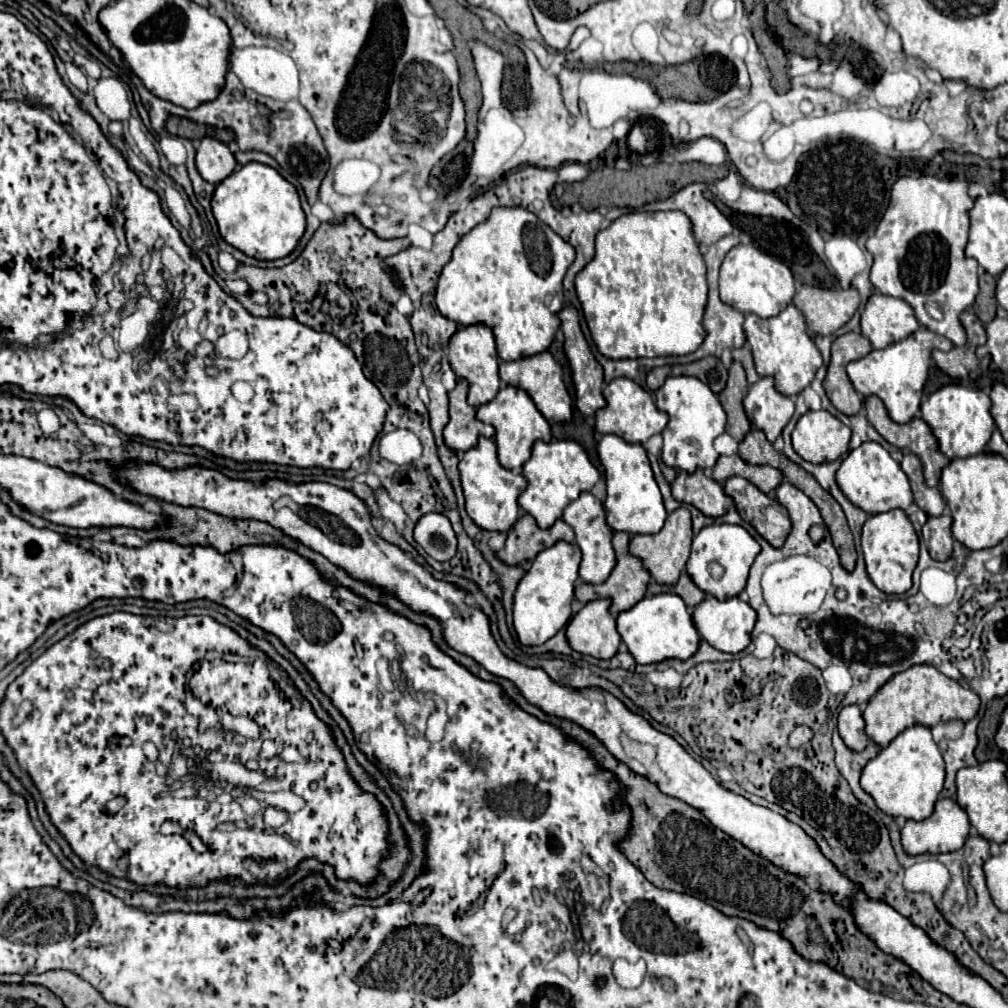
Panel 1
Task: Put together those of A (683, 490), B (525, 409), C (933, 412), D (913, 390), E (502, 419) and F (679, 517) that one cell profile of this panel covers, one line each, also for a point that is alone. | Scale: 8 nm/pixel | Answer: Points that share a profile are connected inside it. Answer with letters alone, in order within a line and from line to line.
A
B E
C
D
F

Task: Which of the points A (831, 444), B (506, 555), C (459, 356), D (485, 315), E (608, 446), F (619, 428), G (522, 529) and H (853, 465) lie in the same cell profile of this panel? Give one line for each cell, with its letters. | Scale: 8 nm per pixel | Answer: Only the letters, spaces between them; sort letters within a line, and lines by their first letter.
A
B G
C
D
E
F
H

